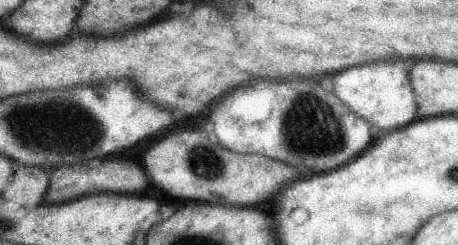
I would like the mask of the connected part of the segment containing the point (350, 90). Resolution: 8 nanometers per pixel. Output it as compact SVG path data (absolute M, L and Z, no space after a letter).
M396 59L350 67L346 71L332 75L332 91L350 112L365 120L375 133L390 132L417 119L418 107L409 81L412 65L415 65L414 59Z

